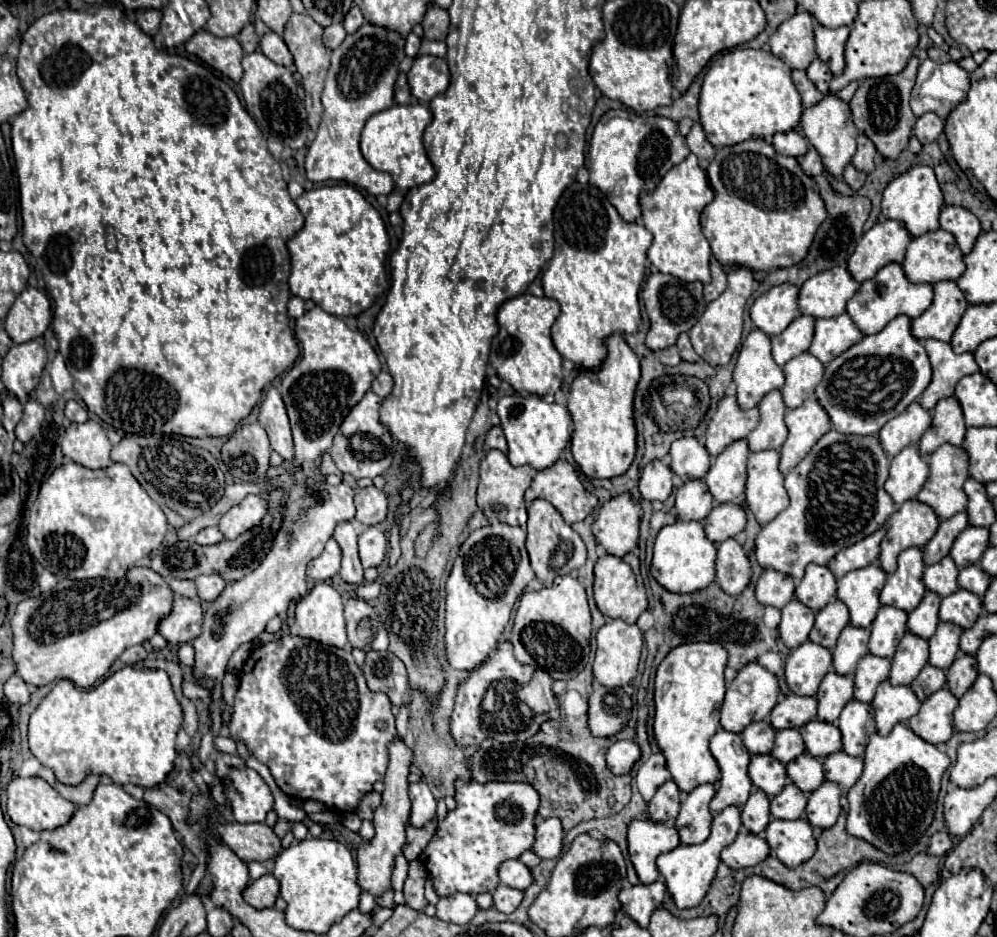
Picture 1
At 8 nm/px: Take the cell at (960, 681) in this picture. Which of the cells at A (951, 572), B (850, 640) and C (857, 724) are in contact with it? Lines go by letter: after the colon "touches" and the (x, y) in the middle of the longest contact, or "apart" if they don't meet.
A: apart
B: apart
C: apart

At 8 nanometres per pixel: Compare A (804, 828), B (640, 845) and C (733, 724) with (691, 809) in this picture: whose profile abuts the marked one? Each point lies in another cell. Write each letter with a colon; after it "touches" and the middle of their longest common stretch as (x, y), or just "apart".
A: apart
B: touches (678, 832)
C: apart

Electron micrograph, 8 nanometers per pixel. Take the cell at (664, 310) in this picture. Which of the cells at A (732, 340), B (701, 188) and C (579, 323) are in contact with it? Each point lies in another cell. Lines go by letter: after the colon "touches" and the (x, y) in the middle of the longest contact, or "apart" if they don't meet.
A: touches (699, 318)
B: touches (678, 277)
C: touches (643, 283)

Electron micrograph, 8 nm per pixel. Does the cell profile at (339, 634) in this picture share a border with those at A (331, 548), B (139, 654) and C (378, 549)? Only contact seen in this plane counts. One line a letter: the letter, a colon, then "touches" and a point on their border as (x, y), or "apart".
A: touches (321, 581)
B: apart
C: apart

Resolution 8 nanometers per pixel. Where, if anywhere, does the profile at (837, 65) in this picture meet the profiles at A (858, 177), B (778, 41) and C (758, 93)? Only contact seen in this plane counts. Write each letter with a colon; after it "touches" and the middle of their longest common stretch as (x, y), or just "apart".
A: apart
B: touches (814, 39)
C: apart

